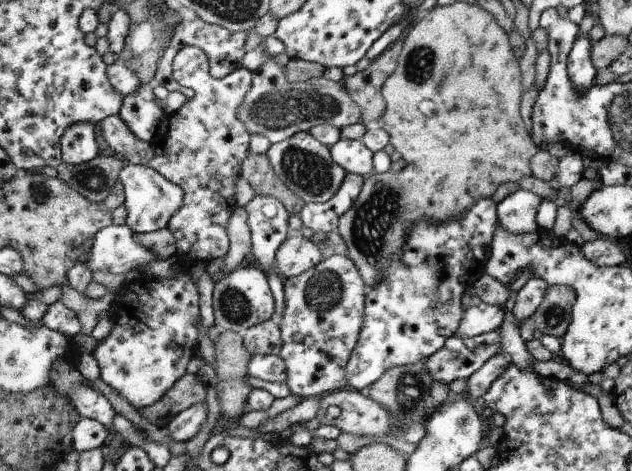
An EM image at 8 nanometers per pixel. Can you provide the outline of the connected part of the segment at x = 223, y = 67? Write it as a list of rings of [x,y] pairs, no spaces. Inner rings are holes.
[[[196,18],[193,21],[183,21],[177,25],[173,37],[168,43],[168,47],[164,49],[161,61],[158,63],[158,71],[154,77],[153,83],[162,85],[169,92],[180,92],[186,98],[191,98],[194,93],[191,88],[181,86],[174,79],[174,59],[178,56],[179,51],[187,46],[199,47],[208,57],[212,77],[215,79],[225,78],[237,69],[242,68],[242,61],[248,56],[245,50],[248,33],[235,32],[224,29],[223,27],[206,23],[205,20]]]

